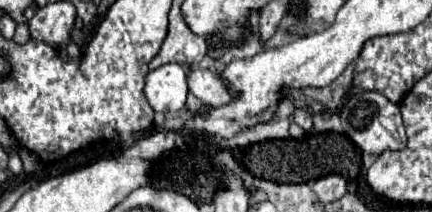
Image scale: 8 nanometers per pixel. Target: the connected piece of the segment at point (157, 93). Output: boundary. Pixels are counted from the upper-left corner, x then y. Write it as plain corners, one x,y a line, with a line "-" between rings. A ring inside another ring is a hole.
166,63
152,69
144,79
144,95
154,111
180,111
186,103
186,71
180,63

